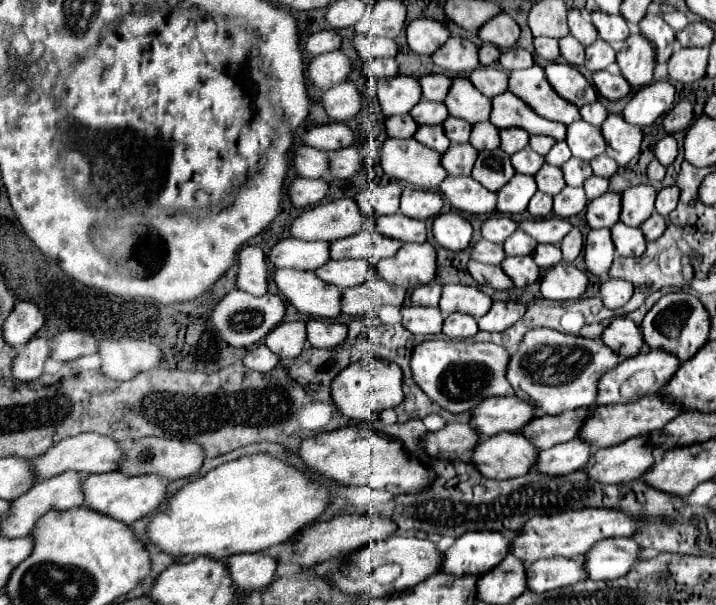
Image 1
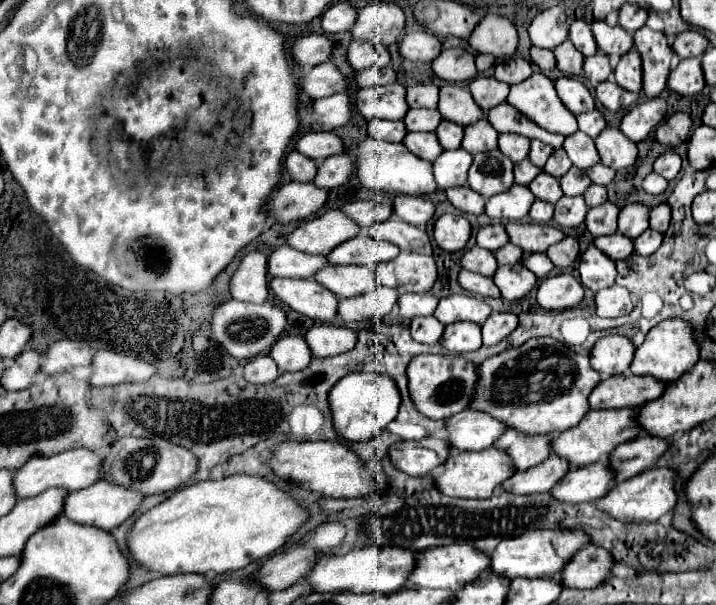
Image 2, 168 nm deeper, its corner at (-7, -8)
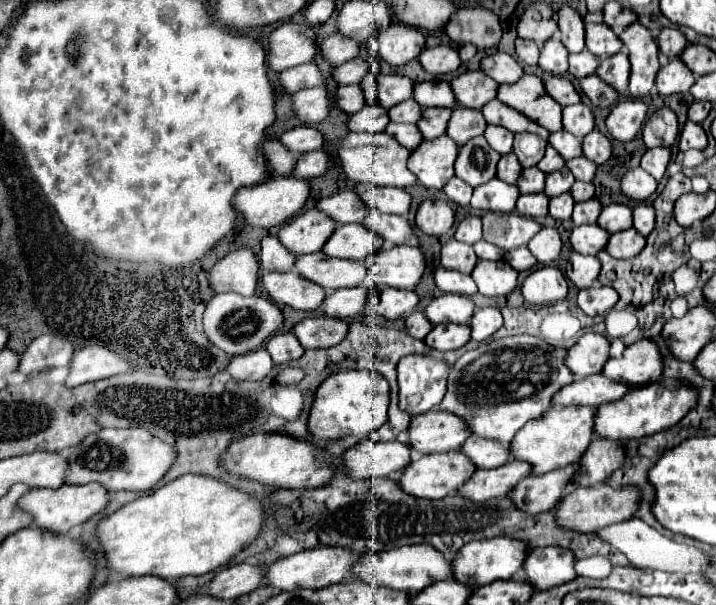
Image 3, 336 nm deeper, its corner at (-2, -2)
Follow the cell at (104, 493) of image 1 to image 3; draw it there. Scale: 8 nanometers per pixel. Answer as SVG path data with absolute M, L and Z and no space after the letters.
M86 484L86 486L60 486L56 490L40 490L40 488L32 488L30 492L26 492L16 508L22 512L28 512L32 516L32 524L36 524L42 530L48 530L52 534L66 534L72 526L86 522L90 516L98 514L100 510L104 510L106 502L108 502L108 492L98 486L98 484Z

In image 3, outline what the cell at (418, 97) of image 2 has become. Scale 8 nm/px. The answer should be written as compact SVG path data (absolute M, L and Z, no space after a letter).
M368 74L362 80L362 88L374 88L374 96L376 102L380 106L384 106L386 110L396 106L402 100L412 98L412 90L414 90L414 82L408 80L406 76L398 76L398 74Z

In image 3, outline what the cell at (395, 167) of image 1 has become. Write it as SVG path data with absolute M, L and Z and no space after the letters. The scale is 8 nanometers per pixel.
M348 132L346 138L338 146L338 158L342 162L346 176L354 184L370 182L370 184L376 184L376 186L398 186L398 188L408 188L408 186L416 184L414 174L406 166L408 158L410 158L410 150L404 148L402 144L398 144L386 132L380 132L380 134Z

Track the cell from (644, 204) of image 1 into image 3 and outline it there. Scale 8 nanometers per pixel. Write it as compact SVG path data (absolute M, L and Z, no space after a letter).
M610 204L602 208L598 216L598 226L602 226L608 234L628 230L632 226L632 210L624 204Z

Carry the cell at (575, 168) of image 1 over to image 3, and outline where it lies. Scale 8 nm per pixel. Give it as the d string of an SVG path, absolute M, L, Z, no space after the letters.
M562 168L558 172L550 172L546 174L546 186L544 186L544 194L548 198L554 198L558 194L564 194L564 192L570 192L574 184L574 176L570 174L570 170Z

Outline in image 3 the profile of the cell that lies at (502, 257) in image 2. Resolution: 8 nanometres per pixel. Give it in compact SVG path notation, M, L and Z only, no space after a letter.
M486 240L476 242L472 248L474 248L474 252L476 252L476 256L480 260L498 260L498 258L504 258L504 252L498 250L498 246L494 246L494 244L486 242Z

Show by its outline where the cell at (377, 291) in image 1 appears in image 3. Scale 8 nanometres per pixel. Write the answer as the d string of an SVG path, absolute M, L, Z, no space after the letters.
M362 286L340 288L340 290L334 290L332 294L328 292L322 308L324 308L326 316L344 320L344 318L350 318L350 316L356 316L358 312L362 312L362 308L366 306L366 294L368 294L368 290L362 290Z

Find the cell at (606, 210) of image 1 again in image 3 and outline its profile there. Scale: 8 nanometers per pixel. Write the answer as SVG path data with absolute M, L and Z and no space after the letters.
M590 198L586 202L578 202L578 204L574 204L572 220L574 220L576 226L580 226L580 224L596 224L600 210L602 210L602 204L596 198Z

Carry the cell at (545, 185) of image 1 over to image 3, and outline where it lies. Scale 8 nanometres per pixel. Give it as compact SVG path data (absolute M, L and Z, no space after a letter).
M524 168L520 178L518 178L518 190L520 194L532 194L532 192L542 192L544 190L544 172L534 168Z

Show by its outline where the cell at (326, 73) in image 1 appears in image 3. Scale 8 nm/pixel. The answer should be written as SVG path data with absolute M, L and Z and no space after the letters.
M306 62L306 64L300 64L300 66L294 66L294 68L280 72L280 84L284 86L284 90L288 94L294 94L302 88L322 86L324 78L314 62Z

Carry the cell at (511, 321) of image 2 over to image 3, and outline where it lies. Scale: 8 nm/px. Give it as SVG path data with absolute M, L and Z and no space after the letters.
M480 308L470 320L472 340L486 340L502 326L502 314L498 308Z

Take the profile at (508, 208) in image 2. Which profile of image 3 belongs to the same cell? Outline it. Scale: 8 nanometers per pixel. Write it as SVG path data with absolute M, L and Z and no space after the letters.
M492 178L490 182L476 186L470 206L510 206L510 208L476 208L476 210L502 210L502 212L512 212L516 206L520 192L518 186L506 184L498 178Z

